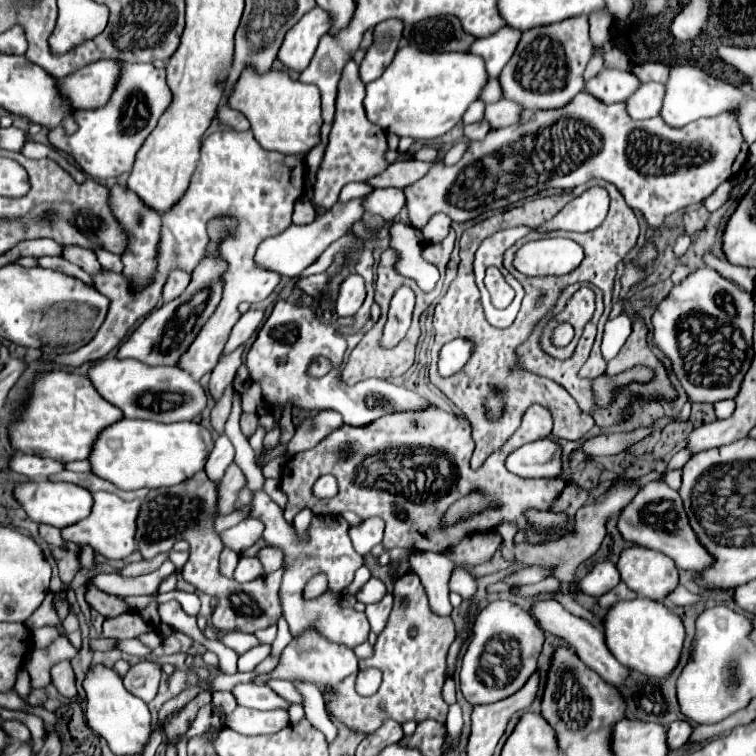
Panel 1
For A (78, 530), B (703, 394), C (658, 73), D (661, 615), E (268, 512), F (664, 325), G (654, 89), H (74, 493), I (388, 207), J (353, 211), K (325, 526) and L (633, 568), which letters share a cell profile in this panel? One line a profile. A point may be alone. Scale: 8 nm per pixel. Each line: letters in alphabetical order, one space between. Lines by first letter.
A
B F
C
D
E K
G
H
I
J
L

